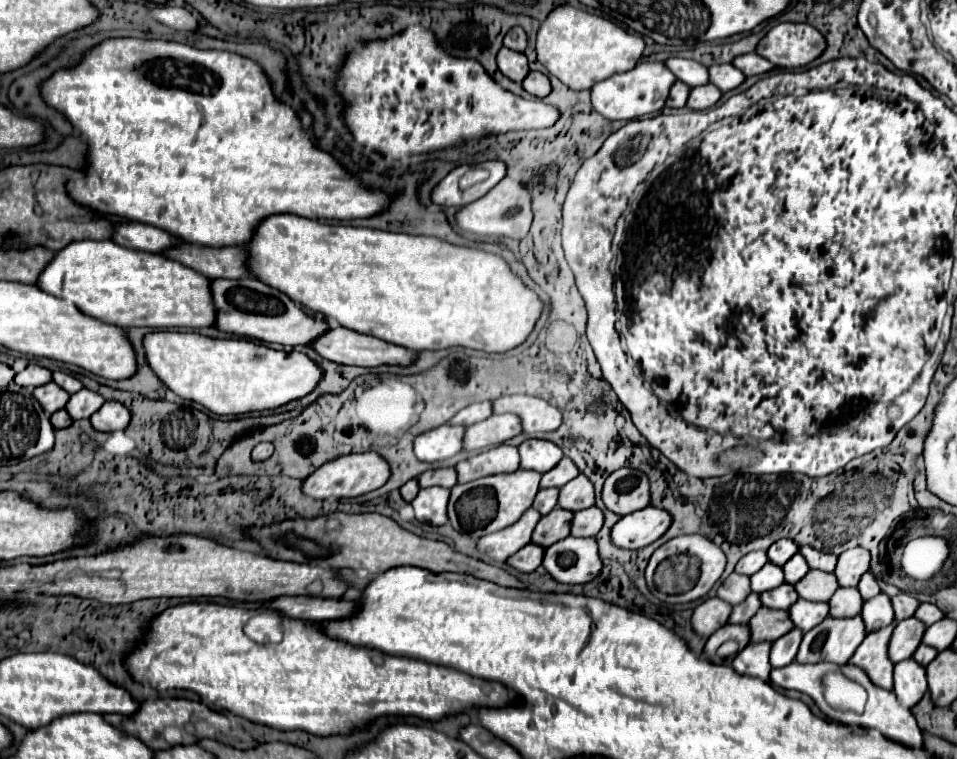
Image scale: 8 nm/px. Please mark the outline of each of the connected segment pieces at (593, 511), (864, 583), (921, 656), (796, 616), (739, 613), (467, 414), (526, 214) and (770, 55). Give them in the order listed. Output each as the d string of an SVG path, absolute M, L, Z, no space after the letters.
M590 506L590 508L574 514L572 536L596 536L602 526L604 526L602 510L598 506Z
M868 570L868 572L860 578L858 590L860 590L860 594L862 594L862 598L864 598L864 600L874 598L874 596L878 596L878 594L880 594L880 586L878 586L876 576L872 574L872 570Z
M920 644L918 650L914 652L914 660L918 660L918 664L926 666L926 664L930 664L936 658L936 654L938 654L938 650L934 650L934 648L926 646L926 644Z
M800 598L794 606L790 606L790 618L796 628L808 632L828 616L828 610L828 602L808 602Z
M752 592L744 602L740 602L738 606L734 606L734 612L730 616L730 624L748 624L750 618L758 612L758 608L762 608L760 594Z
M478 402L478 404L470 404L470 406L466 406L464 410L460 410L460 412L450 420L450 424L470 426L470 424L476 424L476 422L486 420L488 416L492 416L492 402Z
M498 182L486 196L464 206L456 214L456 222L464 232L470 232L480 238L516 238L522 240L532 224L532 196L522 182Z
M778 24L758 44L756 54L780 68L800 68L826 50L826 38L808 24Z

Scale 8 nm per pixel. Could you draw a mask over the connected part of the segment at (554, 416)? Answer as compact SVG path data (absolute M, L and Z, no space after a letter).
M516 394L516 396L502 396L494 400L494 414L506 414L506 412L520 416L526 434L552 432L562 424L560 410L536 396Z

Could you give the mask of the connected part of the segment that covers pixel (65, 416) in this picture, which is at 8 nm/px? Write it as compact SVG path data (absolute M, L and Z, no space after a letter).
M66 410L54 412L50 420L52 420L52 426L54 426L54 428L68 428L68 426L72 424L72 418L70 418L70 414L68 414Z

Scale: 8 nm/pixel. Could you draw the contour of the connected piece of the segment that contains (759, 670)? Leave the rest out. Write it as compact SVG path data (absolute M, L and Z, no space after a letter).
M750 642L742 652L738 652L732 660L732 666L738 674L744 674L744 676L756 676L760 680L768 680L770 676L770 662L768 662L768 656L770 656L770 648L772 648L772 642Z

